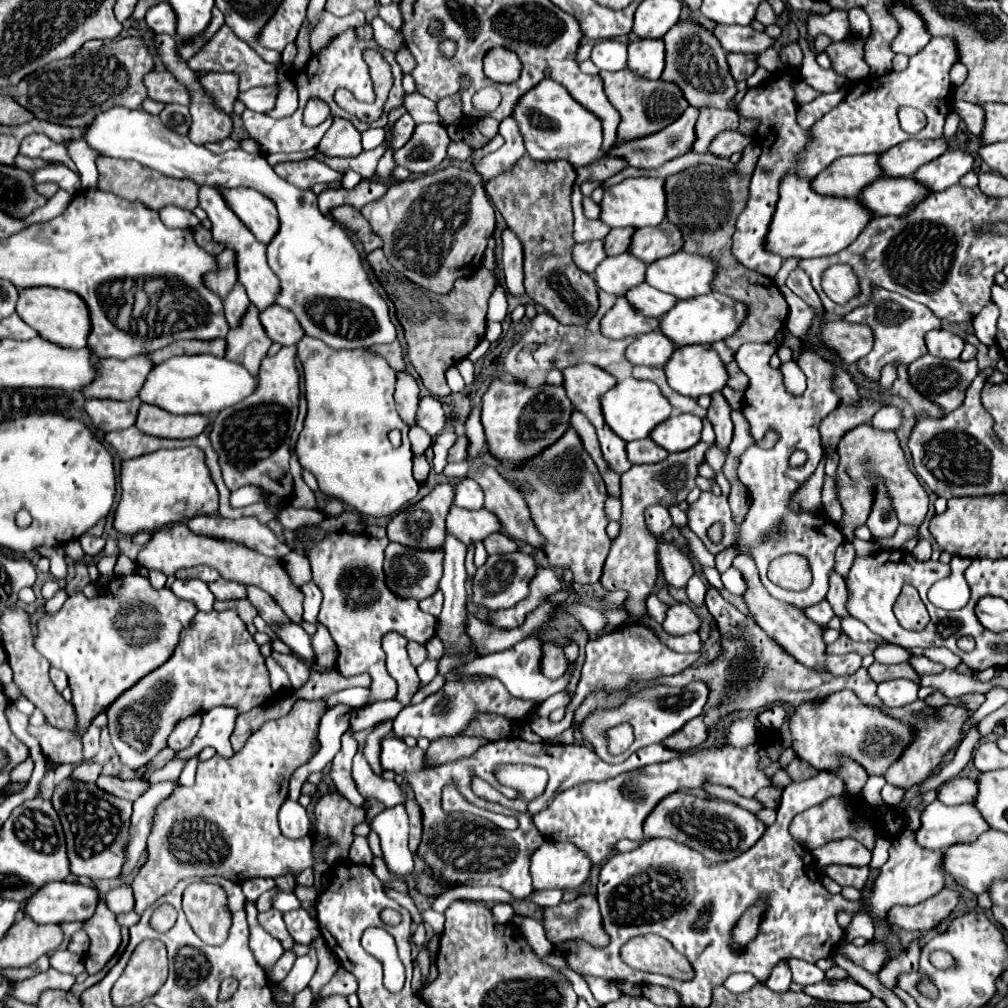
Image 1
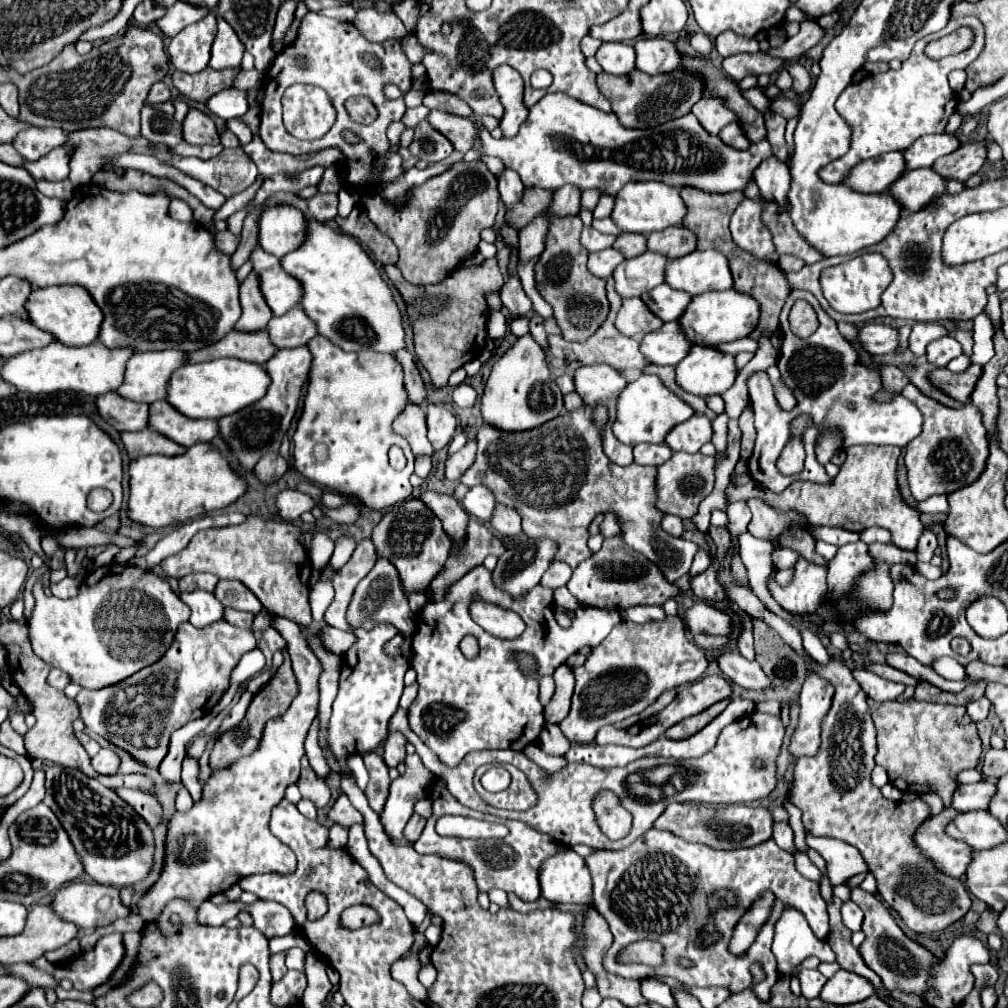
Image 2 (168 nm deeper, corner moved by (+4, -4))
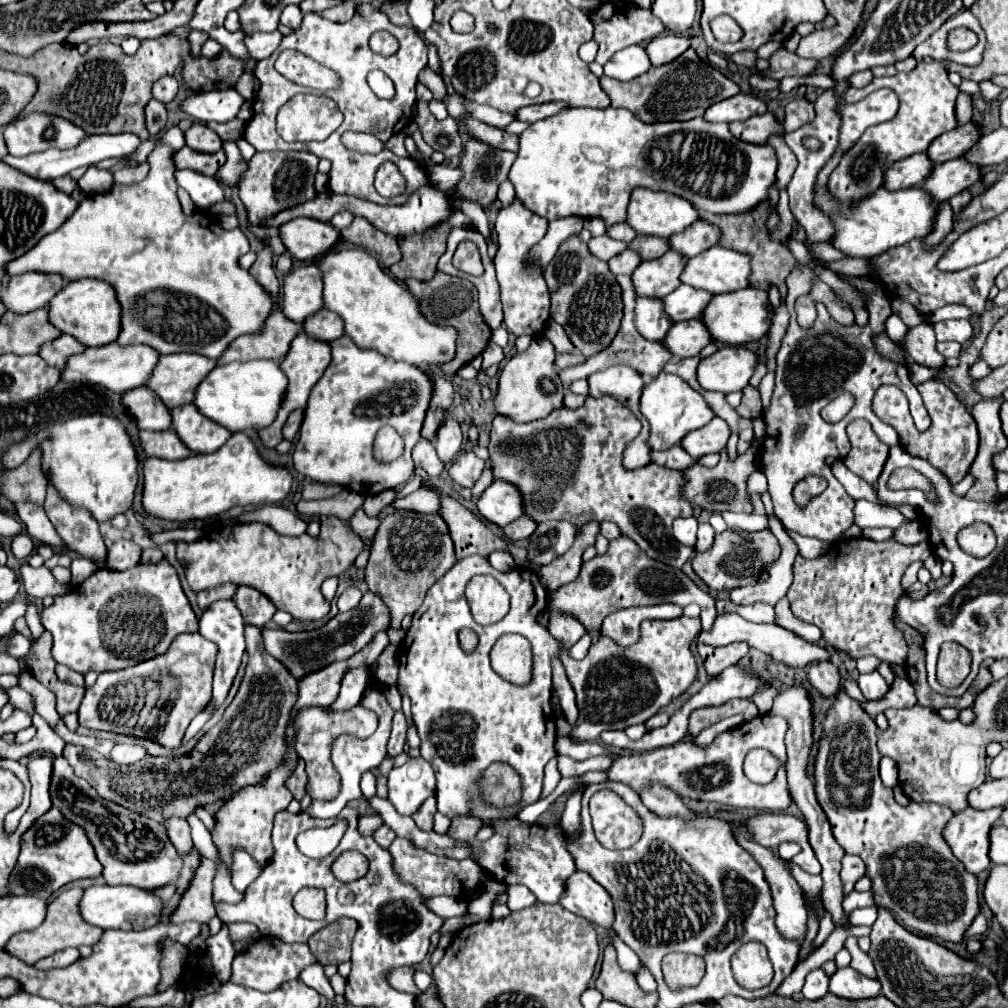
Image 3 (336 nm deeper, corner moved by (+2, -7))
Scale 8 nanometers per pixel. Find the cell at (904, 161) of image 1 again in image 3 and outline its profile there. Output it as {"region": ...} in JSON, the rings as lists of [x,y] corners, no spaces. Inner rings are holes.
{"region":[[[974,122],[962,124],[950,132],[944,132],[942,136],[938,136],[938,140],[934,140],[934,144],[930,144],[928,156],[934,162],[946,162],[952,158],[960,158],[980,140],[980,136],[982,134]]]}

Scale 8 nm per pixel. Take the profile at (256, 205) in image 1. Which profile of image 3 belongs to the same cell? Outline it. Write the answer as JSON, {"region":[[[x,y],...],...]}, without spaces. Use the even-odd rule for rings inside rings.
{"region":[[[294,218],[280,228],[280,238],[282,238],[284,246],[288,248],[288,252],[292,254],[292,258],[314,260],[336,246],[336,242],[340,240],[340,232],[330,222],[318,222],[314,218]]]}

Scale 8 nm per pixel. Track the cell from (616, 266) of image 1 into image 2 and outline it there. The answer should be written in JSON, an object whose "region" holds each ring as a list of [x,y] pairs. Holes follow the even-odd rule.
{"region":[[[646,251],[638,257],[624,259],[612,273],[616,293],[626,297],[640,297],[648,289],[660,285],[664,281],[664,265],[668,259],[664,255]]]}

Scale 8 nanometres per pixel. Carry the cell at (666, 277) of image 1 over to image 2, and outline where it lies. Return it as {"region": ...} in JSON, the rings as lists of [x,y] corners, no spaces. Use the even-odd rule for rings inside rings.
{"region":[[[692,251],[690,255],[668,261],[664,283],[694,297],[708,291],[730,289],[732,275],[728,273],[728,261],[720,251]]]}

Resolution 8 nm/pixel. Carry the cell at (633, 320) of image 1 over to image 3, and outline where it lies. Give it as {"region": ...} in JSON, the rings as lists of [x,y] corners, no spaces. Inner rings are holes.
{"region":[[[638,296],[634,320],[638,324],[638,332],[642,332],[642,336],[646,336],[648,340],[662,340],[672,326],[662,300],[648,296]]]}

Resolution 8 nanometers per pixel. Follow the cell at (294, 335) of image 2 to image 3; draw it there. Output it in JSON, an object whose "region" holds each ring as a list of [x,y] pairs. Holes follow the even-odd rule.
{"region":[[[322,308],[314,316],[306,318],[304,330],[310,338],[322,340],[322,342],[332,342],[344,334],[344,322],[336,312]]]}

